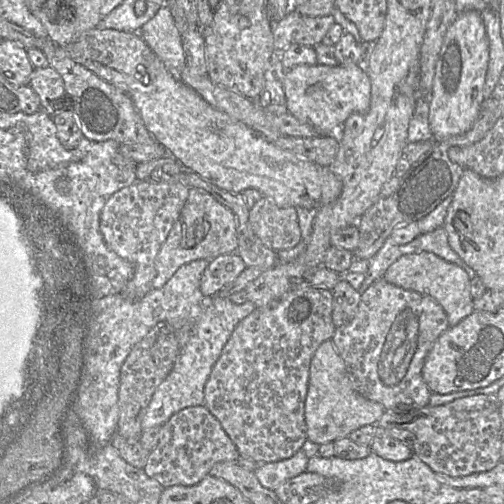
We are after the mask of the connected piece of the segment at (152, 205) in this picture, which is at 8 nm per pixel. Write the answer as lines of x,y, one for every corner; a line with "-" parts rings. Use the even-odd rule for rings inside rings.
137,180
115,192
105,204
100,216
100,229
105,242
134,267
133,277
119,293
126,299
138,301
153,289
156,257
180,216
190,188
180,183

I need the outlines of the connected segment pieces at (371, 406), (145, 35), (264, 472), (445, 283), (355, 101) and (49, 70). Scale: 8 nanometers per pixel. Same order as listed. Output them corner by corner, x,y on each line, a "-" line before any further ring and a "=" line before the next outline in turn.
332,340
324,341
316,350
309,373
309,388
305,401
307,439
318,445
348,437
353,431
377,422
385,408
359,394
349,379
345,363
=
167,5
161,6
138,33
168,70
179,73
186,66
181,34
=
300,449
288,459
258,463
255,475
263,487
275,491
285,481
305,472
308,460
304,451
=
431,252
403,255
388,267
383,279
405,290
434,298
444,309
450,327
457,325
475,311
471,297
471,280
466,271
=
322,64
297,65
284,75
287,109
301,123
310,125
319,136
335,135
353,113
366,113
370,107
371,82
363,64
327,66
=
50,65
34,68
29,86
38,95
42,109
50,114
53,115
62,107
68,107
63,79

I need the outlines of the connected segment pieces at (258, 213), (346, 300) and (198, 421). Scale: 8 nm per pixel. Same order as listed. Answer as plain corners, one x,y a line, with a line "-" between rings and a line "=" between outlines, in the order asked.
262,196
249,210
249,224
254,234
274,251
287,250
303,241
296,207
280,207
=
341,279
333,289
332,319
336,328
352,322
361,300
361,293
=
204,405
191,406
172,415
162,426
159,442
150,452
143,470
164,488
175,485
191,486
209,475
216,463
236,462
239,457
236,446
218,419

